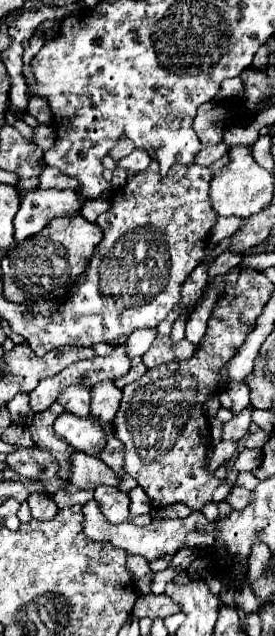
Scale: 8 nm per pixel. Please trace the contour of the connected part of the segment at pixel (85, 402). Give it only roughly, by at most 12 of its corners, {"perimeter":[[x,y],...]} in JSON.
{"perimeter":[[68,387],[58,401],[88,419],[90,389]]}

